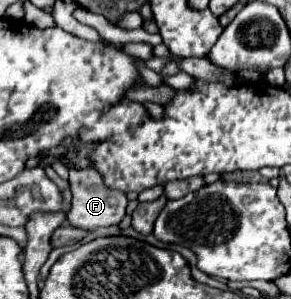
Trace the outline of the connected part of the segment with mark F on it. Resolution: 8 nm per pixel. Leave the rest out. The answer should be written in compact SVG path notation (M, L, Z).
M69 167L68 181L70 191L72 191L72 205L70 205L70 211L66 213L66 221L72 227L90 231L90 229L96 229L96 227L108 227L108 225L120 223L124 219L126 203L128 203L126 195L122 191L106 187L102 175L94 167L86 167L86 169L80 169L80 171Z

